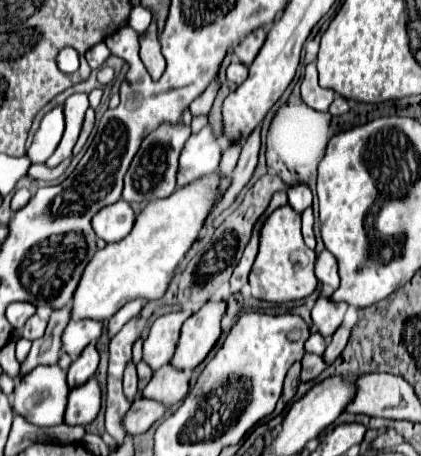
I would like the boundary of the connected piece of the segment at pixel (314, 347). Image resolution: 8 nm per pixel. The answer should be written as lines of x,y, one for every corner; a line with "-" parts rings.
311,334
311,336
309,336
309,340
305,342
305,352
321,354
325,346
327,346
327,342
323,340
323,336
321,336
321,334

